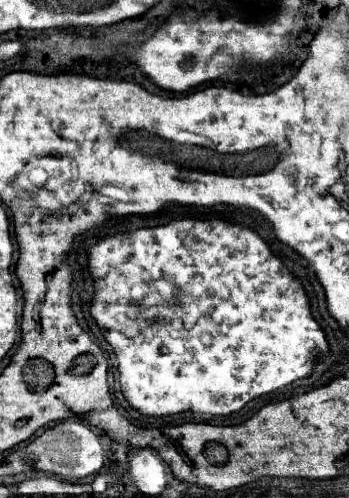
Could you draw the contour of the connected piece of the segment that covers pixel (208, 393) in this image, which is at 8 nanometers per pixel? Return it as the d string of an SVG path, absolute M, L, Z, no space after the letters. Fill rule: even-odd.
M184 218L172 220L166 226L106 236L86 252L88 270L94 280L90 316L100 326L102 334L104 330L108 332L104 338L118 358L122 394L142 416L158 418L186 410L228 416L258 396L308 378L318 364L318 356L330 352L326 334L310 312L302 282L274 258L270 246L247 226L218 218ZM162 274L174 274L176 282L190 292L198 308L194 322L184 314L184 306L170 306L162 298L154 298L152 306L142 308L142 298L132 298L130 288L134 284L158 280Z

